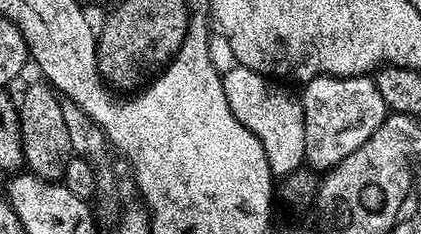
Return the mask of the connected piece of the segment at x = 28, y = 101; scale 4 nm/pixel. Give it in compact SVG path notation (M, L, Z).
M45 82L27 87L18 99L18 127L22 139L23 160L27 170L45 181L58 181L64 176L74 152L57 92Z

